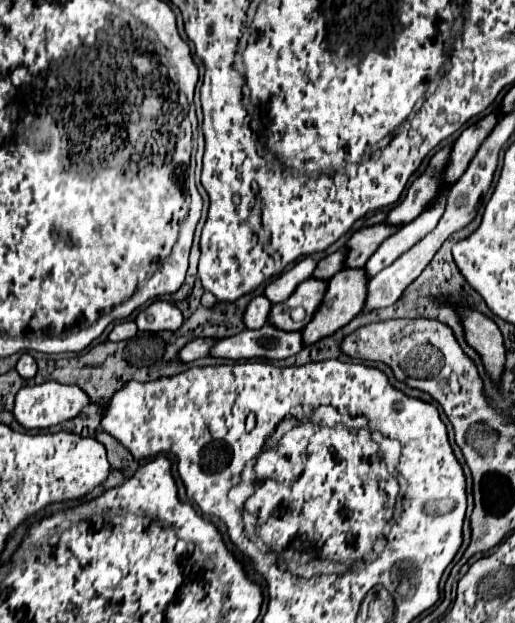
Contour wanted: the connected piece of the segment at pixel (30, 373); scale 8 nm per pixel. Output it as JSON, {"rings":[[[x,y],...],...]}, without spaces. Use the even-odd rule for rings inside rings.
{"rings":[[[22,354],[20,360],[18,360],[18,364],[16,364],[16,370],[18,370],[18,374],[20,374],[22,378],[30,380],[30,378],[34,378],[34,374],[36,374],[36,360],[34,360],[30,354]]]}

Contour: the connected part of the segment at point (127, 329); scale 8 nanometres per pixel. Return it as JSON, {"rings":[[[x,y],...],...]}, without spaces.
{"rings":[[[120,322],[120,324],[116,324],[112,328],[112,332],[110,332],[108,338],[112,342],[122,342],[122,340],[130,340],[132,336],[136,336],[136,332],[138,332],[138,328],[136,328],[134,322]]]}

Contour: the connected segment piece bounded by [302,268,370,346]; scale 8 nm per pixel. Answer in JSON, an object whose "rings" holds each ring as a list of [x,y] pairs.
{"rings":[[[344,268],[340,270],[340,274],[332,276],[332,280],[328,282],[328,292],[324,296],[324,306],[320,306],[320,310],[314,314],[312,322],[302,330],[302,338],[304,338],[304,344],[314,344],[318,342],[320,338],[324,336],[330,336],[334,334],[338,328],[346,326],[364,306],[366,302],[366,296],[368,296],[368,274],[362,270],[362,268]]]}

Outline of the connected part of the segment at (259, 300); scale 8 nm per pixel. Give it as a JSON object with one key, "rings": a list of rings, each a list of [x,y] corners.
{"rings":[[[256,296],[248,304],[248,308],[244,312],[244,324],[246,324],[246,328],[262,328],[268,322],[270,308],[272,308],[272,302],[268,302],[268,298]]]}

